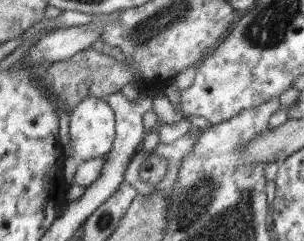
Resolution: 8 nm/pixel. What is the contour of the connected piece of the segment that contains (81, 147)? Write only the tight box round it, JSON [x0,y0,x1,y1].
[71,97,115,162]

